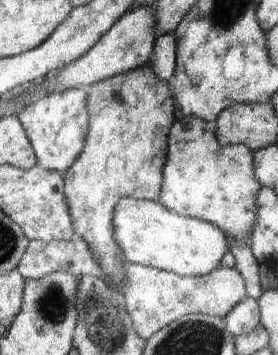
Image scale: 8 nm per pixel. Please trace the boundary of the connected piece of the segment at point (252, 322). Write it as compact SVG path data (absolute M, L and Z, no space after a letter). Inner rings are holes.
M247 296L224 318L225 326L234 336L251 334L262 326L257 297Z

